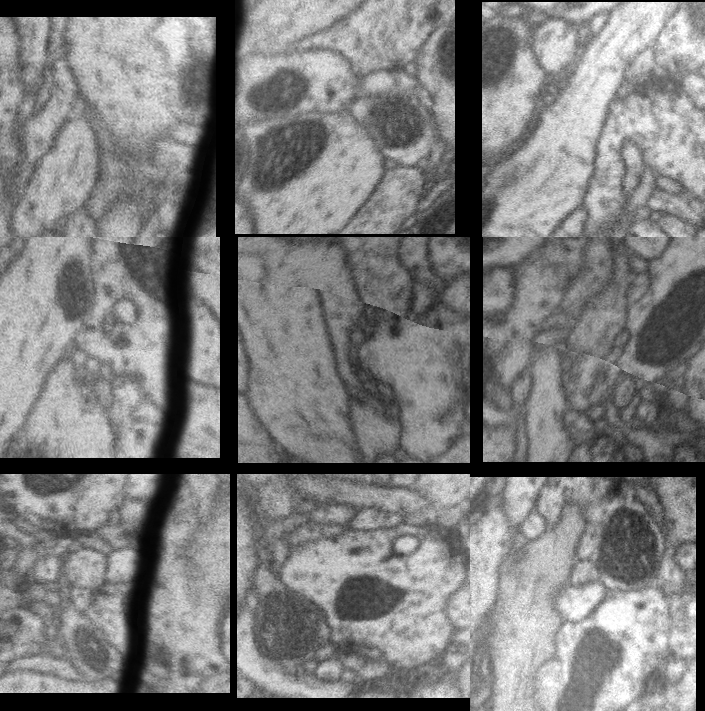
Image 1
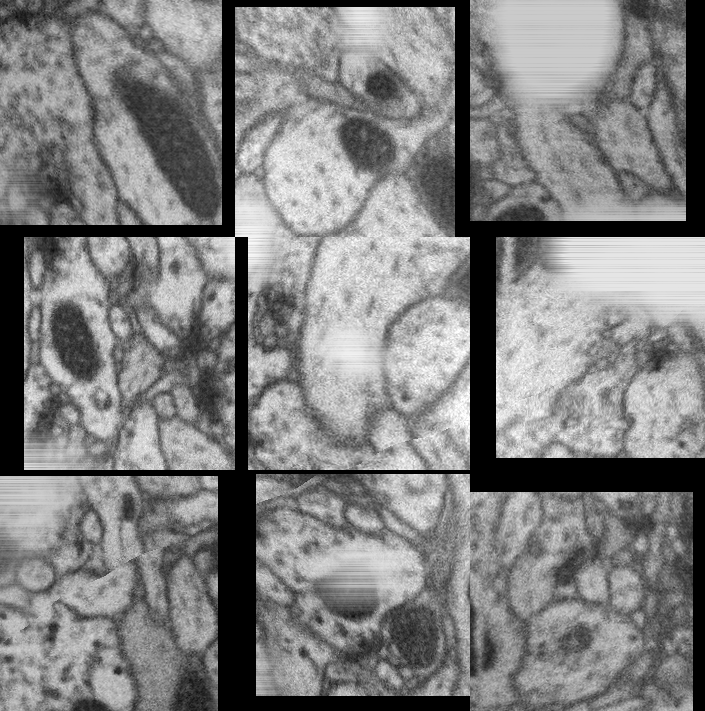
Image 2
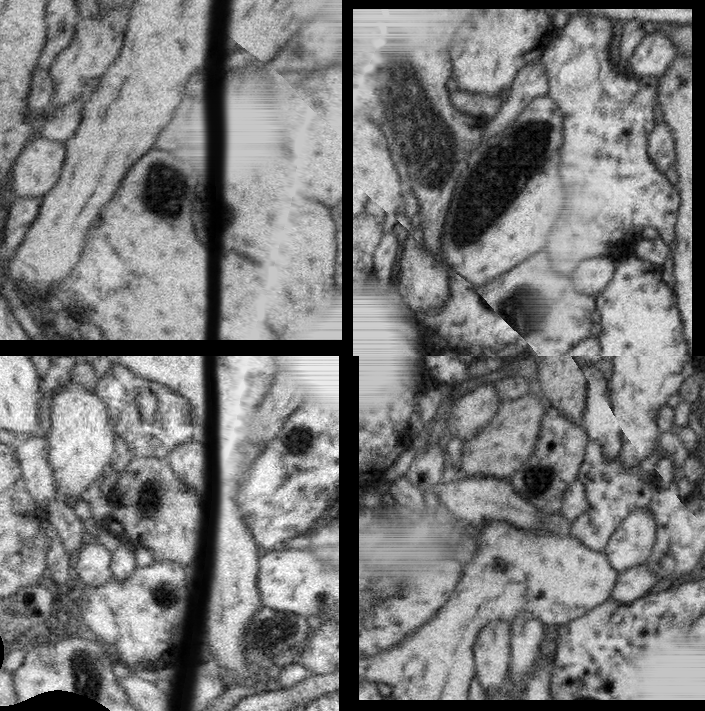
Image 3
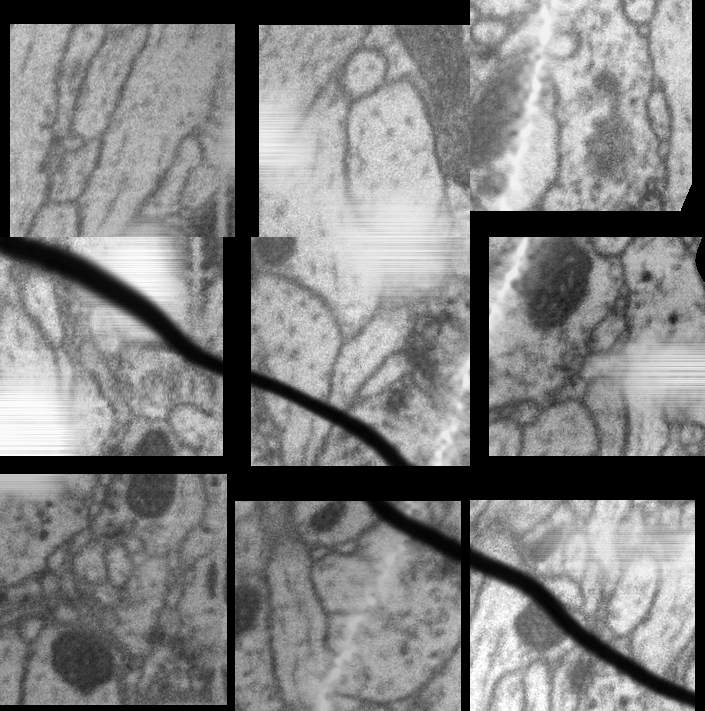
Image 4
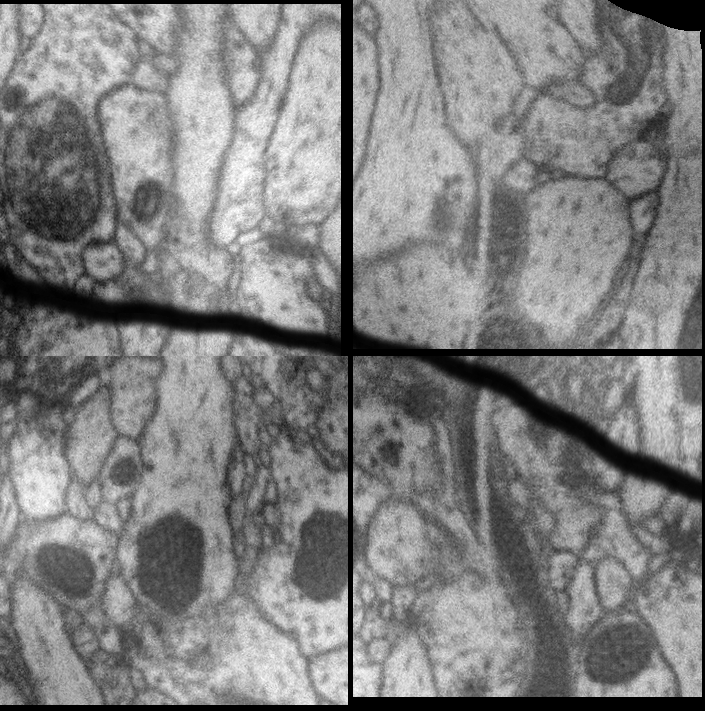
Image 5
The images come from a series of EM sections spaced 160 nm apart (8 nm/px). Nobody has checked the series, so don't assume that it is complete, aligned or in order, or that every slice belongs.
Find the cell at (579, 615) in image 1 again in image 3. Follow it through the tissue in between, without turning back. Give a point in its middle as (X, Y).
(555, 578)

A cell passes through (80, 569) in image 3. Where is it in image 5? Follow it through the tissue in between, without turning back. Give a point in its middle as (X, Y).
(615, 584)

